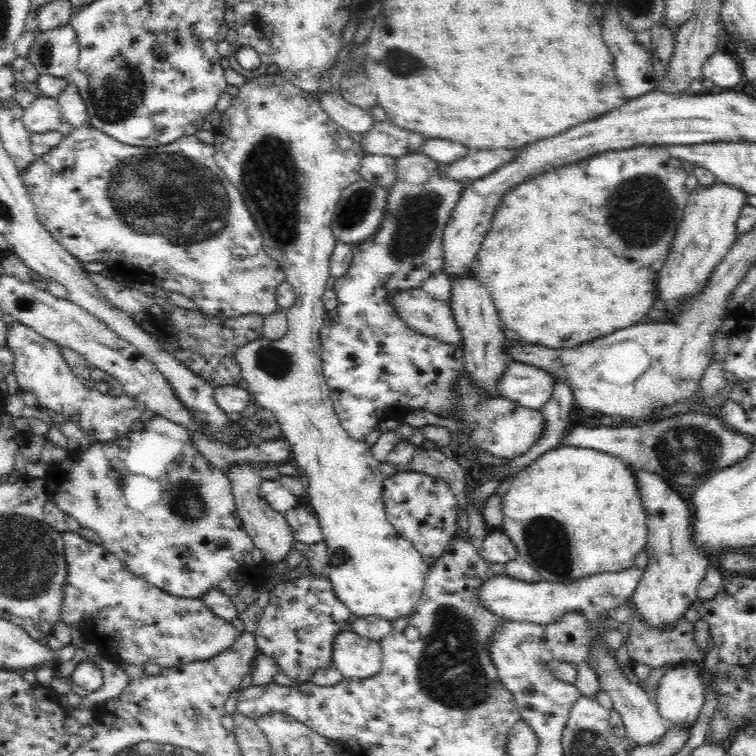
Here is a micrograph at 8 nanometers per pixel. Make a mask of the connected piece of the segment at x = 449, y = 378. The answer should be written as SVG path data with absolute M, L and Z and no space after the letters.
M422 152L396 158L396 174L390 188L386 189L384 216L378 230L368 240L352 245L352 264L344 276L335 279L333 291L337 296L337 307L334 312L327 311L325 316L326 324L338 332L320 332L321 368L342 428L357 441L364 441L379 422L403 421L419 409L443 418L456 419L458 416L457 404L462 402L462 395L455 386L465 377L460 346L445 345L440 340L412 331L388 304L392 292L420 288L424 280L443 270L444 229L456 203L473 181L446 178L441 174L441 166Z

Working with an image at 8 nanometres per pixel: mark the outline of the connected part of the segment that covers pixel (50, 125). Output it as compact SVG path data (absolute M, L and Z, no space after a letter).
M39 94L23 110L23 123L31 134L57 131L58 124L62 121L61 108L55 97L45 97Z

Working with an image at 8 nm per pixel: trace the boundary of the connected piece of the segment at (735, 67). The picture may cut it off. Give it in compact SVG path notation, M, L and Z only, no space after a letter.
M716 51L702 66L699 80L711 80L714 90L730 89L743 81L740 65L730 55Z

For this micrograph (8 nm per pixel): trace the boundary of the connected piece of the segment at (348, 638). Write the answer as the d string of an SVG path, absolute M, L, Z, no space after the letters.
M354 631L338 634L333 646L333 666L336 667L344 679L367 679L376 676L383 665L383 656L379 642L358 636Z

